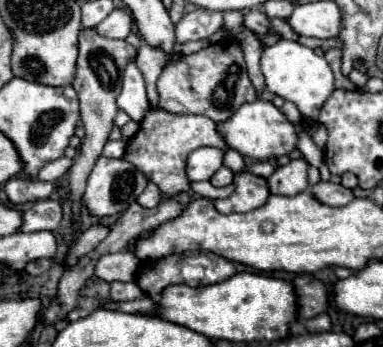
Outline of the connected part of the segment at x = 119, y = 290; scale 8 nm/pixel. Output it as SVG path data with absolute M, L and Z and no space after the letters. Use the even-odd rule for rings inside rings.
M115 281L111 285L111 299L113 301L133 301L133 299L139 299L139 297L143 297L143 291L135 281L131 281L131 283Z

